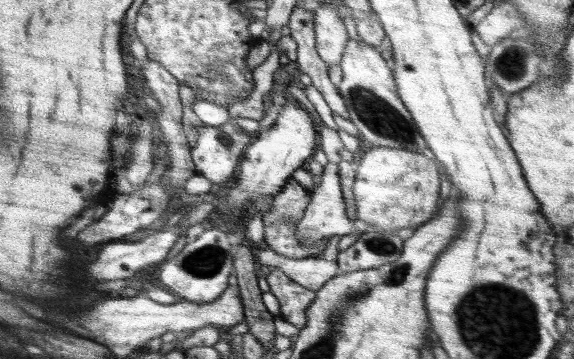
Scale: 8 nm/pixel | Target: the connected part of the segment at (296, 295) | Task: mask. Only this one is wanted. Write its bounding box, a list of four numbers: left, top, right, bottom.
[266,269,315,329]

